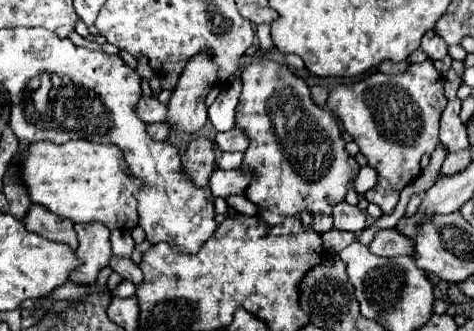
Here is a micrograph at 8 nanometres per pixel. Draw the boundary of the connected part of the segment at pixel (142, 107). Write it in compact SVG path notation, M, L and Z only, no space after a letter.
M154 95L140 99L140 103L138 103L138 117L144 123L164 121L166 115L168 115L168 103L160 103Z

